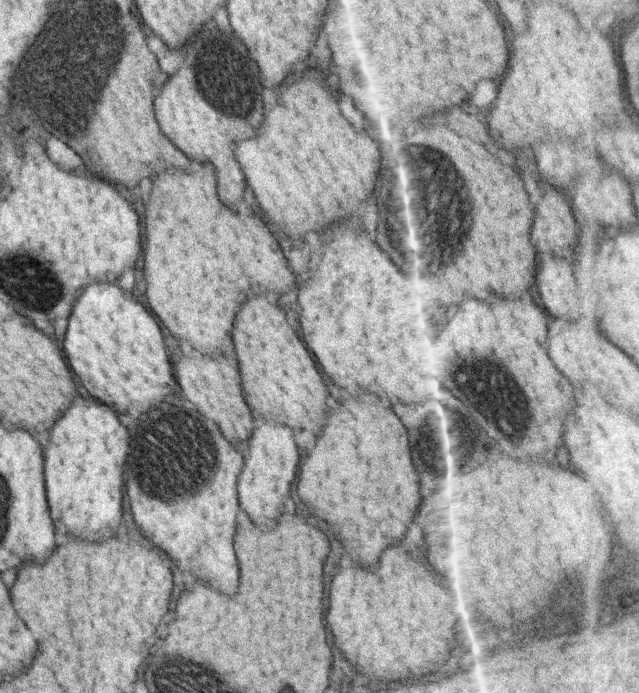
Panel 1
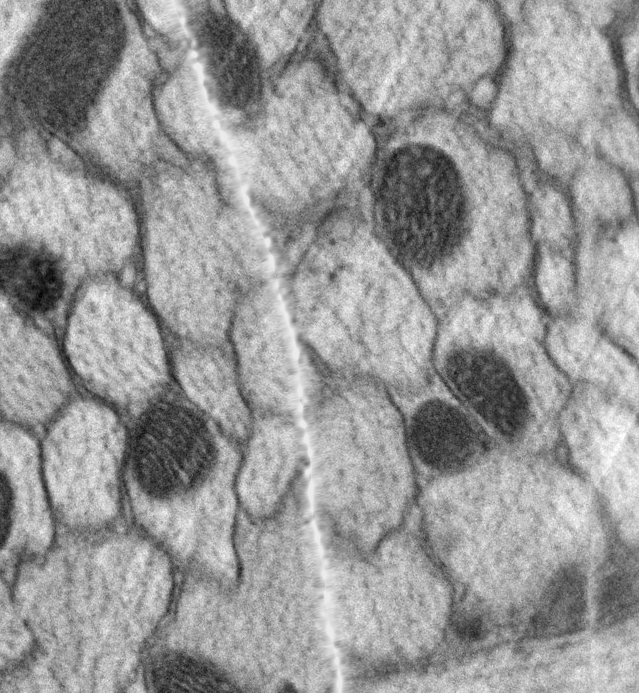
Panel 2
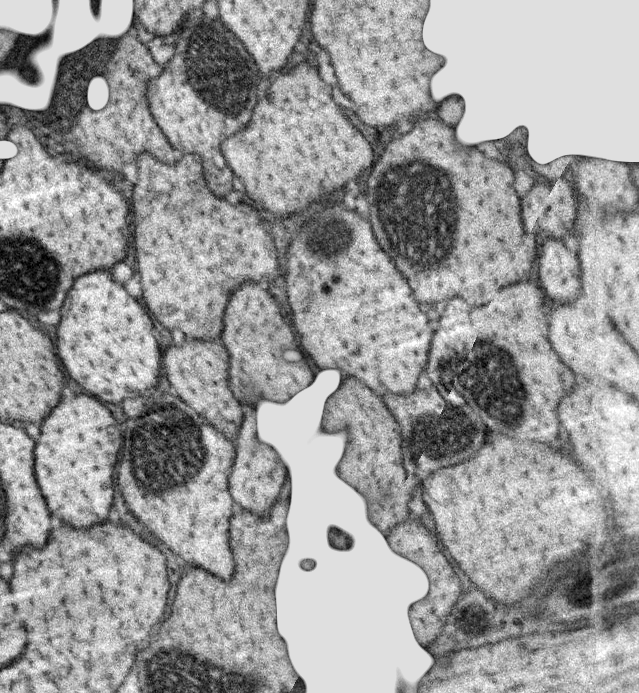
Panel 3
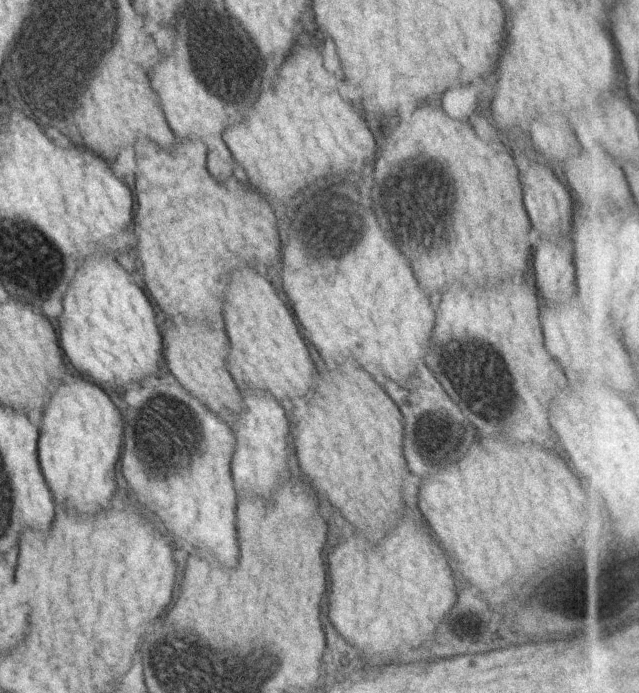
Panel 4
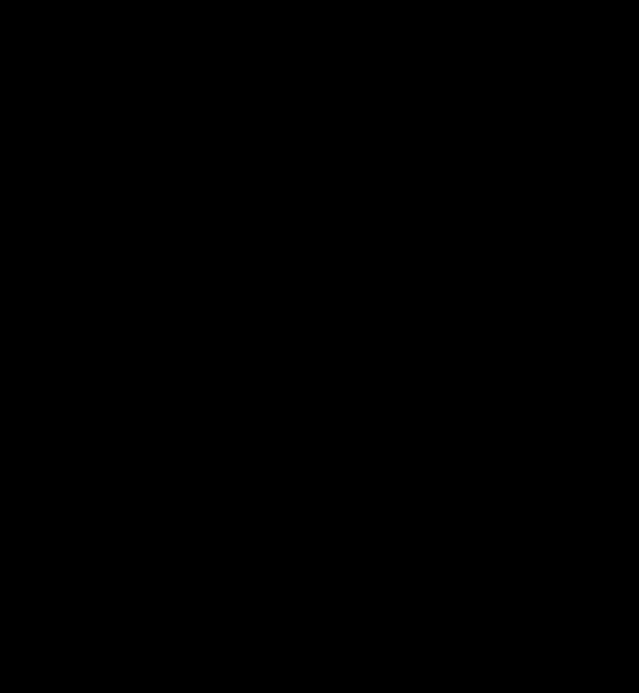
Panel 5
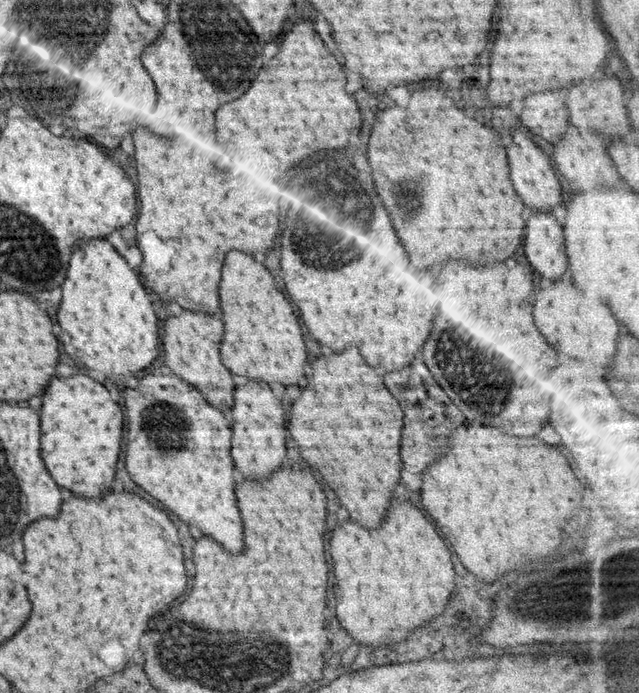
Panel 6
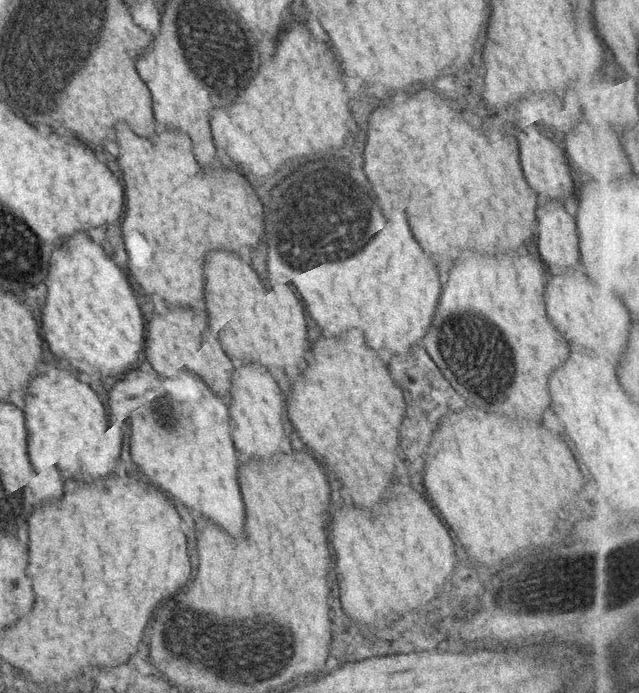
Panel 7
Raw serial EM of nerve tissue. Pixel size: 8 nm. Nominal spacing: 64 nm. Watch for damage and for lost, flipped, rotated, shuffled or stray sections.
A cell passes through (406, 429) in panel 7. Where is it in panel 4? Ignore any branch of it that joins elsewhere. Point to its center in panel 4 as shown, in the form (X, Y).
(436, 434)

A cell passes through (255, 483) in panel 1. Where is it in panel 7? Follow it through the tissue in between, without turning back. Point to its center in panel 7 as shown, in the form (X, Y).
(255, 407)

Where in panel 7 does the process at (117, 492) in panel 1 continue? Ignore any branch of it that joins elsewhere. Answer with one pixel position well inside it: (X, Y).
(64, 422)

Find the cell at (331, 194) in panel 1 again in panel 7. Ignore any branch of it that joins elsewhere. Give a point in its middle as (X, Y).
(295, 106)

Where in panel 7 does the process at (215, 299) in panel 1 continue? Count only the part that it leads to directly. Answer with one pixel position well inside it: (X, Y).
(175, 212)

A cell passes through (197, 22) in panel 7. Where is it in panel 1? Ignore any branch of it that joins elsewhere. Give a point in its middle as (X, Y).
(214, 103)

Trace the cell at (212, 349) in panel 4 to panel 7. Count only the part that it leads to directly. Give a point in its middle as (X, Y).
(171, 349)

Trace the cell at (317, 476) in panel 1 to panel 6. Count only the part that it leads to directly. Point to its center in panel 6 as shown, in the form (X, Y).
(348, 423)

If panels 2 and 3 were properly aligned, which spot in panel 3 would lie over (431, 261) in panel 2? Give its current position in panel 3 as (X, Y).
(428, 274)

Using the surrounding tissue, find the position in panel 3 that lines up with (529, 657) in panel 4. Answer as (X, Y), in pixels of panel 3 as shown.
(533, 649)

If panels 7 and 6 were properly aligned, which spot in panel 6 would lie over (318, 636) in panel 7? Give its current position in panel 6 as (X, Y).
(314, 645)

